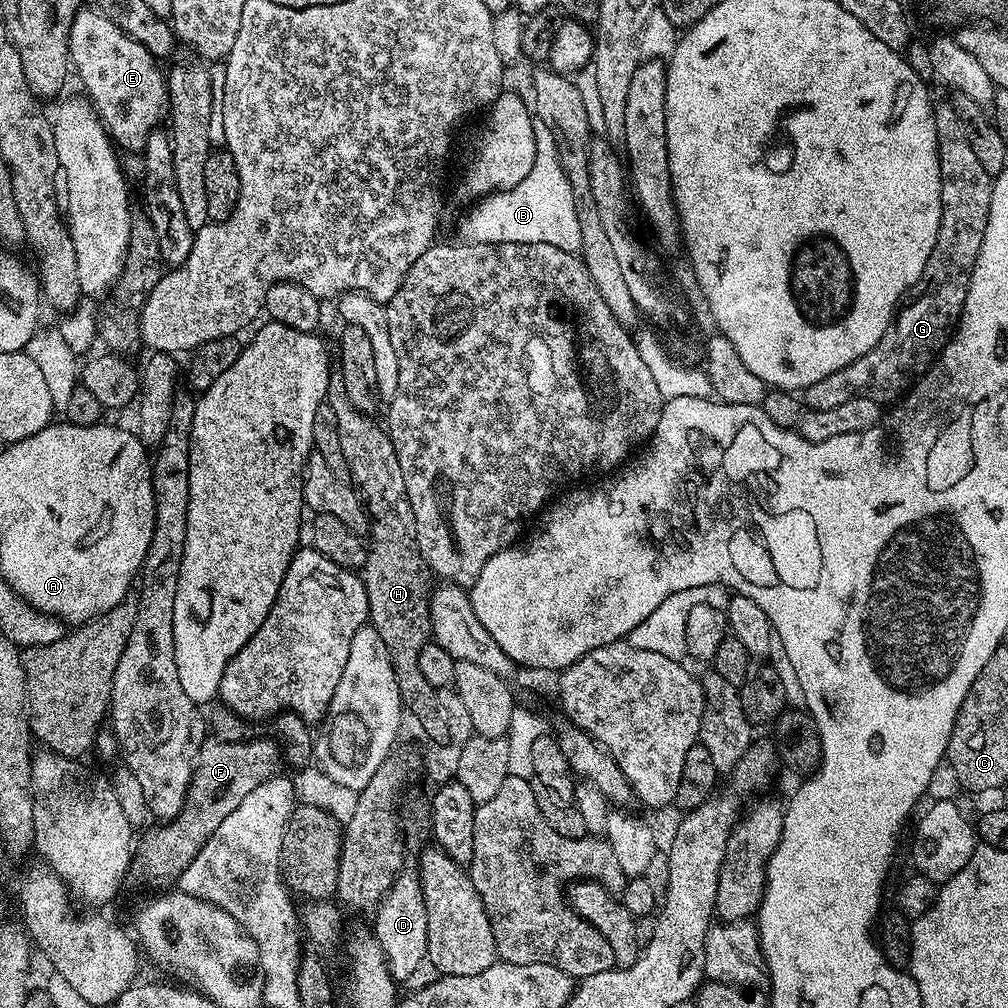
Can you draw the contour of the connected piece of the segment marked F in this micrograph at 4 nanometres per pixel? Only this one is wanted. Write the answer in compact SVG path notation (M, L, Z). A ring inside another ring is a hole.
M206 738L202 742L182 810L178 810L178 814L171 820L157 823L157 828L149 827L144 841L141 844L139 841L138 852L144 855L150 879L164 884L160 886L171 885L168 884L171 880L172 883L179 881L180 875L194 862L203 844L226 817L238 809L246 794L274 776L276 763L279 765L282 760L282 748L275 739L272 740L257 738L242 742L222 742Z

